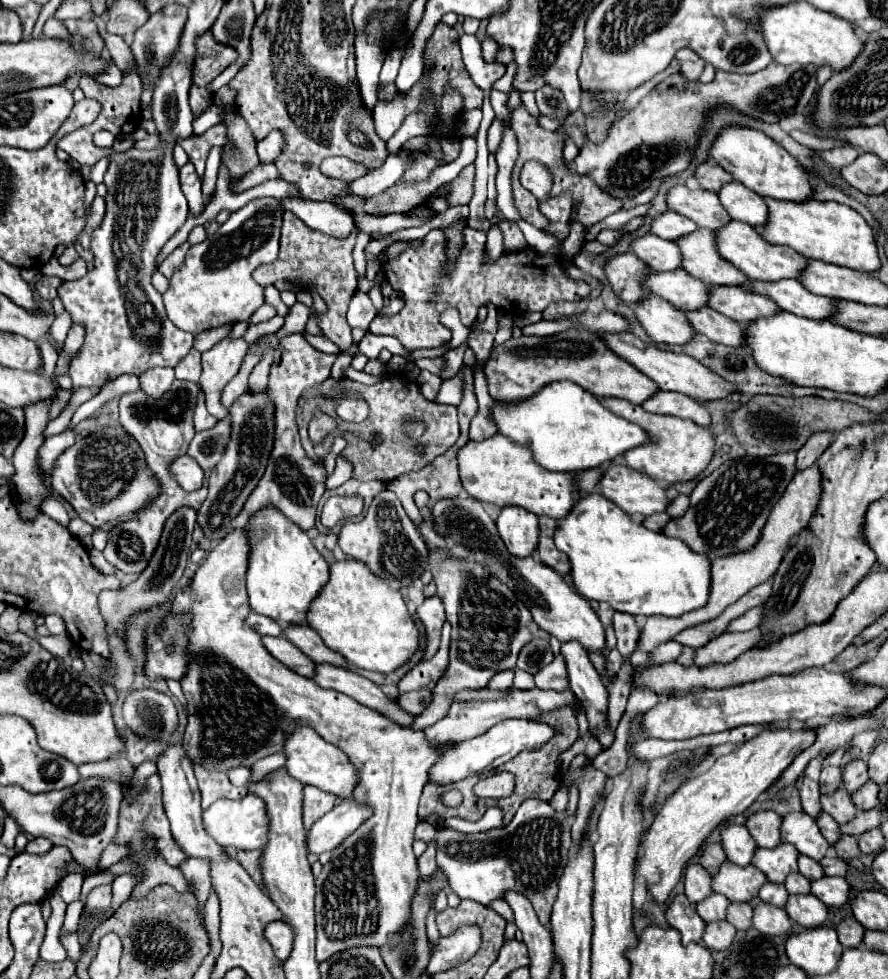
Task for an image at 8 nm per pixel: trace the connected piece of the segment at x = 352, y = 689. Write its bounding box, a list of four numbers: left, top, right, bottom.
[314,663,416,727]

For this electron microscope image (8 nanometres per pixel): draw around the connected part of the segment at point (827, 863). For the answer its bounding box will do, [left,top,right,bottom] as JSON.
[820,857,846,875]

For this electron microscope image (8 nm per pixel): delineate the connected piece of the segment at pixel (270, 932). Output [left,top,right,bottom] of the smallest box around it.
[266,921,292,961]

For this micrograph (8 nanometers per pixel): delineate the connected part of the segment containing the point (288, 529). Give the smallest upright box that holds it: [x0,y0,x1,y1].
[246,507,330,625]

